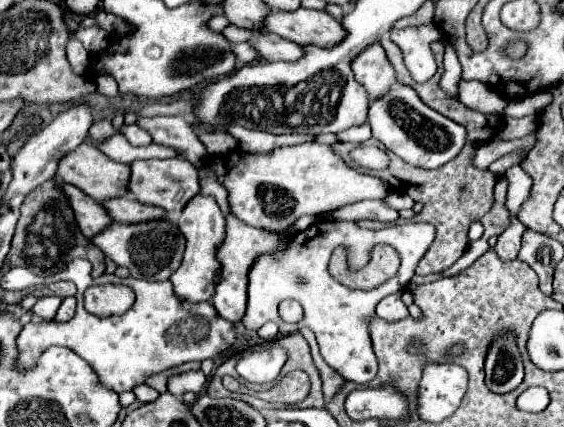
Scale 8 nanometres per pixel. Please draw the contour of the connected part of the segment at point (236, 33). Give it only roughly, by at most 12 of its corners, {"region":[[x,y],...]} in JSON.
{"region":[[229,24],[221,32],[231,44],[247,42],[255,30]]}

